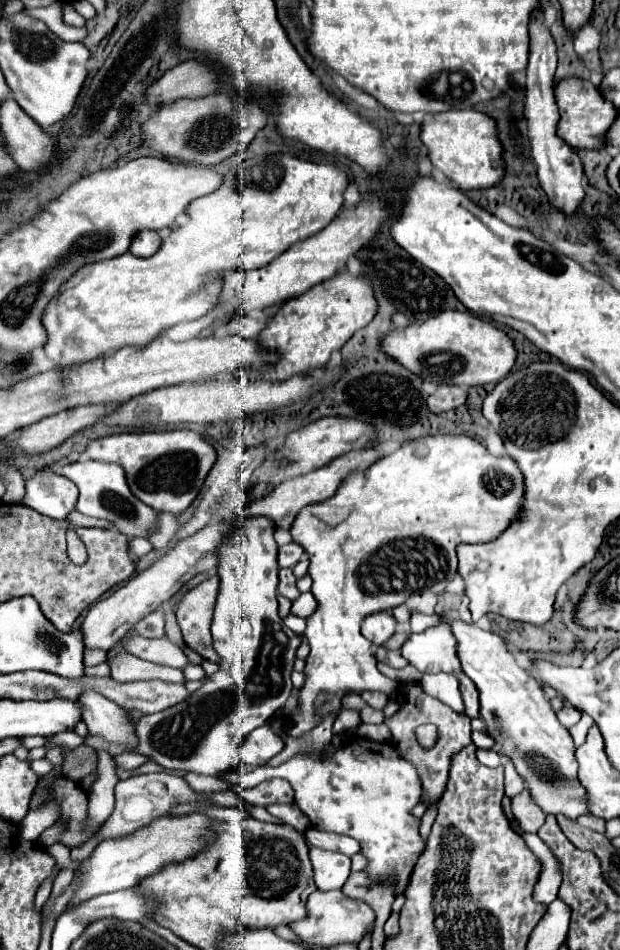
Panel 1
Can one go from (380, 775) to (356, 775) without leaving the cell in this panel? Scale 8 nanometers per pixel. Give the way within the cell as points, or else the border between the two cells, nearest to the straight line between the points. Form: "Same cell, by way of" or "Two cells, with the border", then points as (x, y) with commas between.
Same cell, by way of (368, 775)

